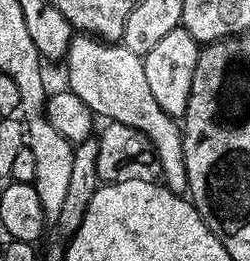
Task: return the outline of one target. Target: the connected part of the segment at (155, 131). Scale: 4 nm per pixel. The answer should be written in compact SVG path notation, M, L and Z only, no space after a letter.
M78 34L70 44L64 64L70 67L69 91L79 96L95 117L124 122L124 126L132 126L149 136L162 167L166 187L181 193L186 188L182 129L179 121L166 114L156 98L152 98L152 89L144 75L142 57L132 54L132 50L123 48L121 43L107 42L90 34Z

